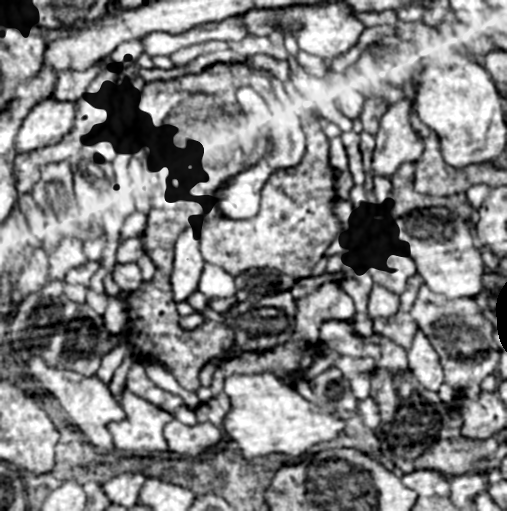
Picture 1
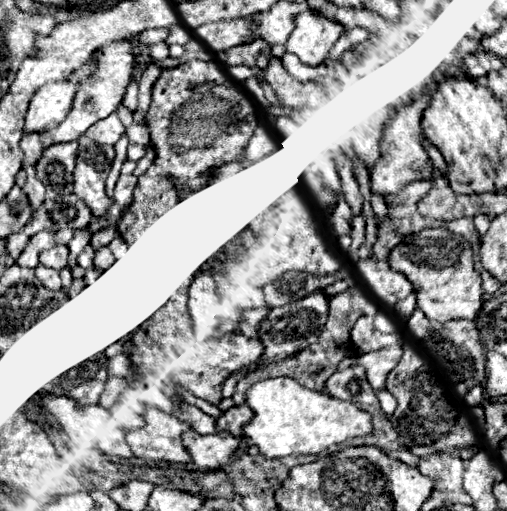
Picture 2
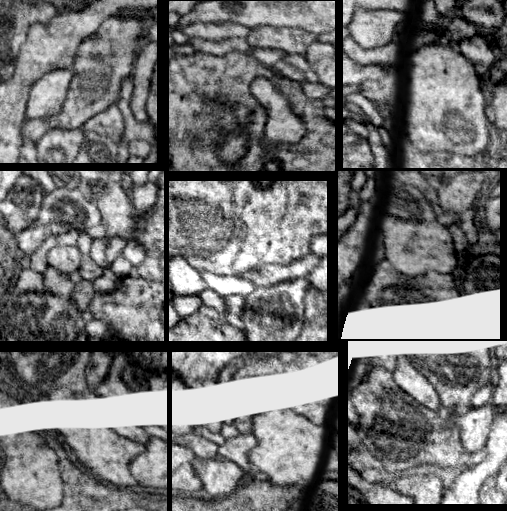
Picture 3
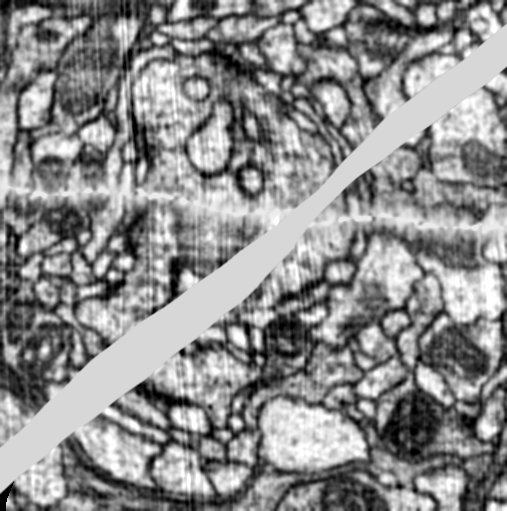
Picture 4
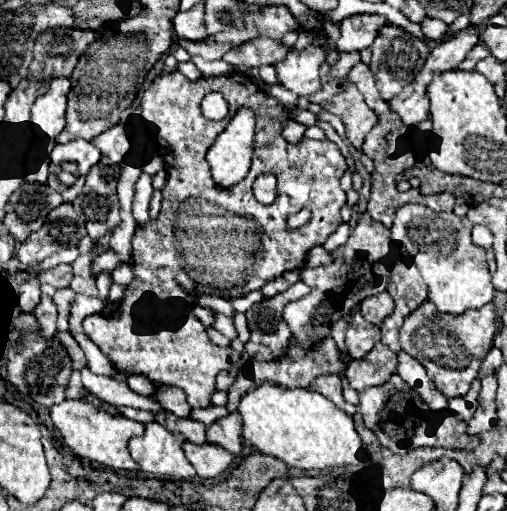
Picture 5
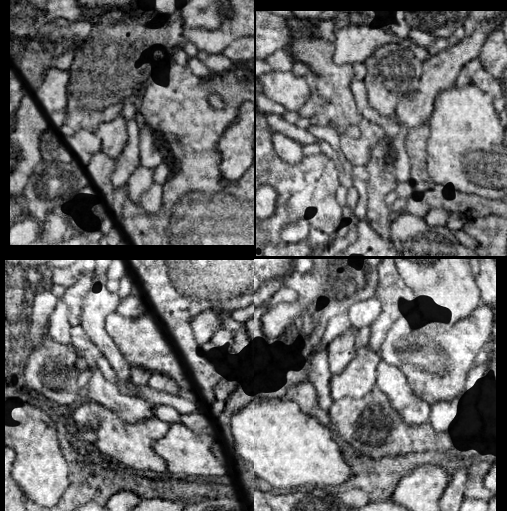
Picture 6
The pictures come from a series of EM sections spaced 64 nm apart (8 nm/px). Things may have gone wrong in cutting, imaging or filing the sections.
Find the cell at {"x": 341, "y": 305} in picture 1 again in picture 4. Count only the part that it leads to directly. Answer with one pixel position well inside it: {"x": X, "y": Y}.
{"x": 326, "y": 369}

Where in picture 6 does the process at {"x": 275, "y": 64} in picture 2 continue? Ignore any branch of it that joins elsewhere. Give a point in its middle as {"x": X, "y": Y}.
{"x": 292, "y": 92}

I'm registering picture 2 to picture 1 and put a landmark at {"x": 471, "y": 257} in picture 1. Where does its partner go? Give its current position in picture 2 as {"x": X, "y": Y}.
{"x": 469, "y": 280}

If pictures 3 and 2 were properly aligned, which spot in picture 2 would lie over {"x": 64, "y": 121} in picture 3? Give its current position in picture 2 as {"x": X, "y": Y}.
{"x": 65, "y": 130}

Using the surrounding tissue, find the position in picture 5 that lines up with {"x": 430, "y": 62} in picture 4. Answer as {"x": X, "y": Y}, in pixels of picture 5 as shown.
{"x": 448, "y": 76}

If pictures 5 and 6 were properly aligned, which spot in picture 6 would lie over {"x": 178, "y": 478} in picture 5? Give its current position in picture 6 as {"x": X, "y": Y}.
{"x": 198, "y": 474}

